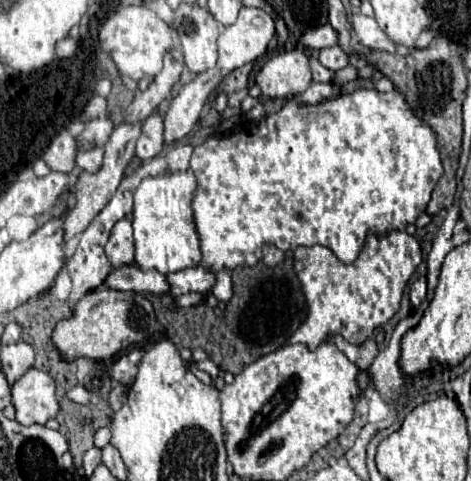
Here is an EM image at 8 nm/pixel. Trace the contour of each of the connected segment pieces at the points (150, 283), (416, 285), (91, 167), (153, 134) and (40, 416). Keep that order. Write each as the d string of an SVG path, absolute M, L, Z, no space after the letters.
M127 265L113 271L107 281L107 287L119 291L135 291L135 293L153 293L163 295L169 293L171 285L167 285L167 277L159 271L141 271L137 265Z
M417 277L417 279L411 283L411 291L409 291L411 305L413 305L413 307L419 307L421 301L425 299L425 295L427 295L427 281L425 281L425 277Z
M99 147L77 153L77 165L87 173L97 173L101 163L103 163L103 149L99 149Z
M153 113L143 123L143 133L137 139L137 157L141 161L149 161L163 151L163 117Z
M29 369L11 387L11 397L17 409L17 421L21 425L33 423L45 425L59 413L59 401L55 397L55 381L45 371Z

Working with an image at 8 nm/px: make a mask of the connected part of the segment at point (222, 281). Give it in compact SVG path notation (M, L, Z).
M219 271L217 273L217 283L213 287L213 295L219 299L219 301L229 301L231 299L231 275L227 271Z

